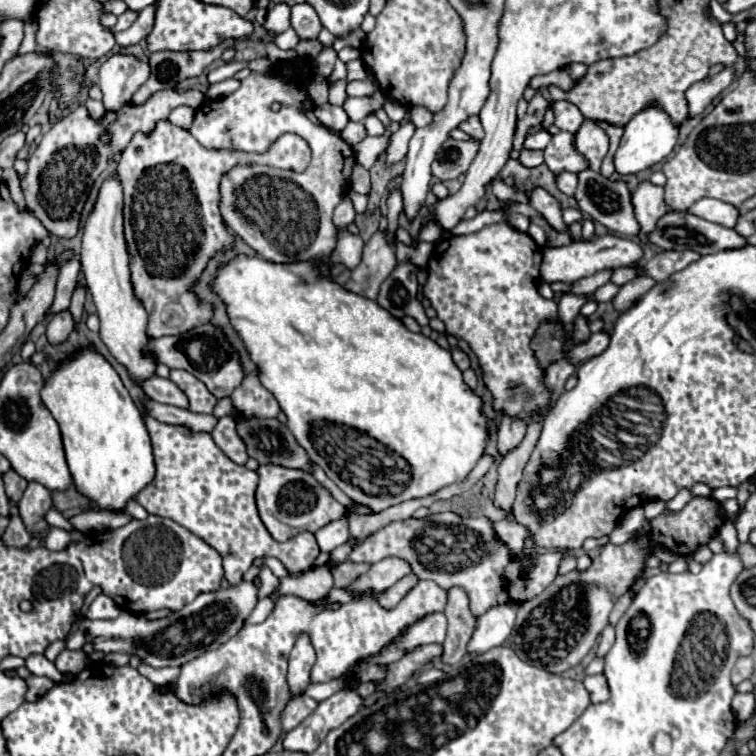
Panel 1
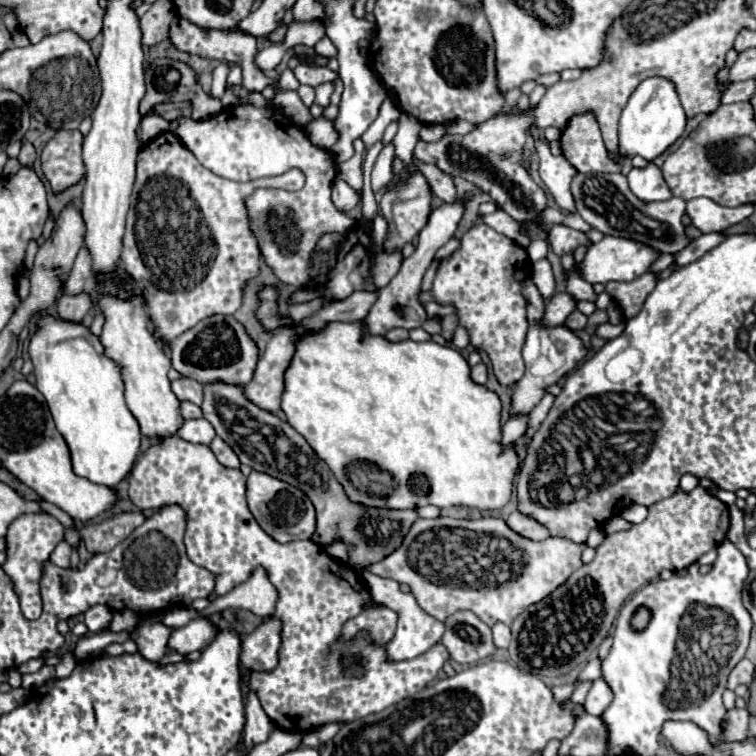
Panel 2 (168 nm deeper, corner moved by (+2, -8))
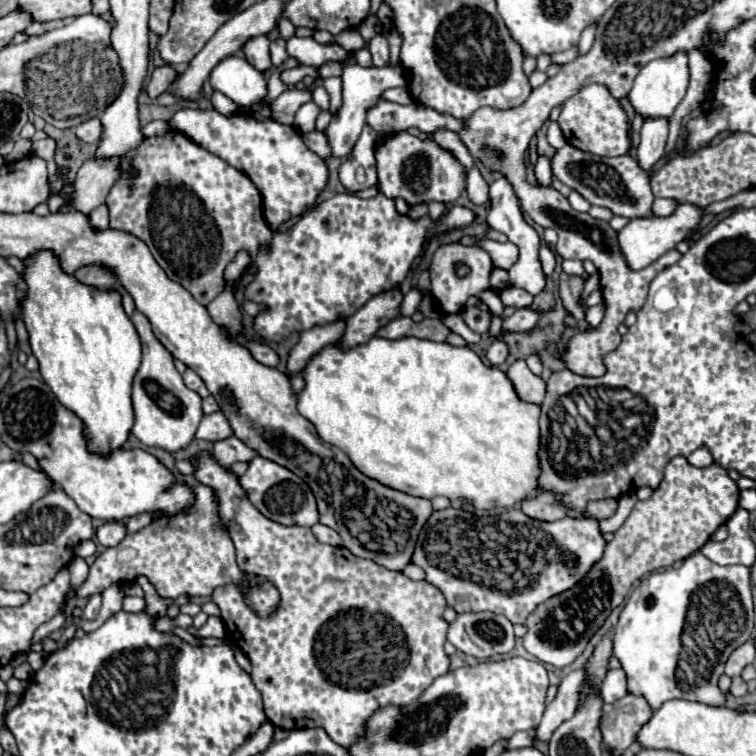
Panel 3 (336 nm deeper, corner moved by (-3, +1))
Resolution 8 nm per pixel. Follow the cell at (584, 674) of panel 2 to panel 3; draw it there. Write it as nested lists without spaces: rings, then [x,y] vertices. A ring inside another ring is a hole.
[[[580,667],[580,669],[568,673],[562,679],[562,683],[558,687],[558,695],[546,707],[542,723],[536,729],[536,739],[538,741],[548,743],[550,737],[552,737],[552,733],[554,733],[554,729],[558,729],[558,725],[562,725],[562,721],[568,721],[576,713],[576,709],[578,709],[578,697],[582,693],[586,681],[588,681],[586,667]]]

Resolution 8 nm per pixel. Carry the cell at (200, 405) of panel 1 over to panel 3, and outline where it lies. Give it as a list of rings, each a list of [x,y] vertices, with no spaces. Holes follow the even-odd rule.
[[[186,369],[186,373],[182,375],[182,379],[184,379],[184,385],[186,385],[188,389],[196,391],[200,397],[208,397],[208,395],[210,395],[208,389],[206,389],[206,385],[204,385],[204,381],[202,381],[192,369]]]

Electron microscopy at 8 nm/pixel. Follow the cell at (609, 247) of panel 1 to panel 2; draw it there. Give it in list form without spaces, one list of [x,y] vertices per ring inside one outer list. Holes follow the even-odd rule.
[[[605,236],[601,242],[593,244],[587,250],[587,256],[581,264],[581,276],[591,284],[597,284],[597,282],[605,284],[605,282],[611,282],[611,280],[631,282],[631,280],[639,278],[641,274],[645,274],[659,256],[661,256],[661,252],[657,252],[655,248],[651,248],[643,242],[635,242],[635,240],[629,240],[629,238]]]

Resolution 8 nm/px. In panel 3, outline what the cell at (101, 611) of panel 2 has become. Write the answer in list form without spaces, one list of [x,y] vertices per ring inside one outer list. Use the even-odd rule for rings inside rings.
[[[92,595],[90,599],[88,599],[88,603],[86,603],[86,607],[84,607],[84,619],[94,619],[96,615],[98,615],[98,611],[100,611],[100,605],[102,605],[102,597],[100,595]]]

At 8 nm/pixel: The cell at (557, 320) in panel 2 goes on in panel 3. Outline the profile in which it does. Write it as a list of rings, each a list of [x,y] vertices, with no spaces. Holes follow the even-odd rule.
[[[518,309],[514,315],[510,315],[504,321],[504,333],[518,333],[518,331],[526,331],[532,329],[542,317],[540,309]]]

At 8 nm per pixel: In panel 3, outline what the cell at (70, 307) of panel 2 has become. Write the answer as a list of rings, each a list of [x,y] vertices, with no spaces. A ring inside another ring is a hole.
[[[94,265],[78,269],[76,277],[84,285],[90,285],[90,287],[96,287],[96,289],[110,289],[110,287],[114,287],[114,283],[118,283],[118,279],[108,269],[94,267]]]

